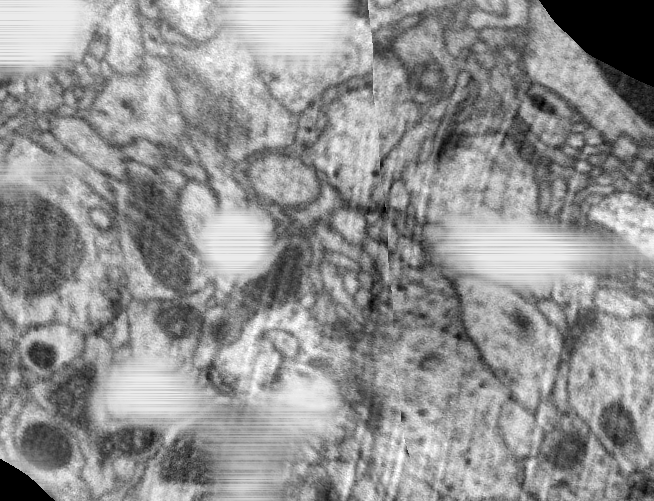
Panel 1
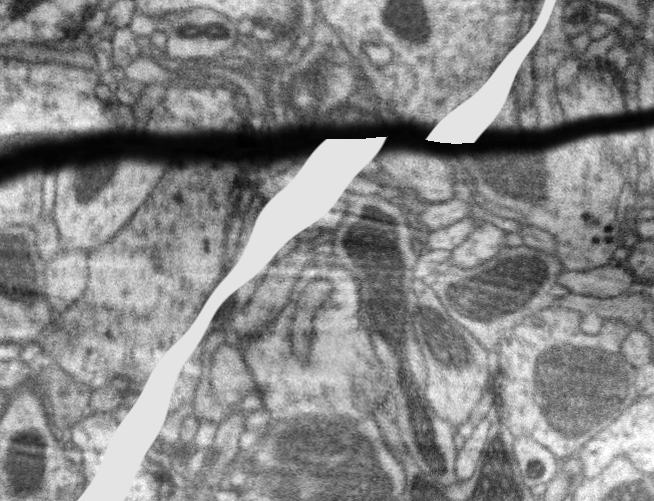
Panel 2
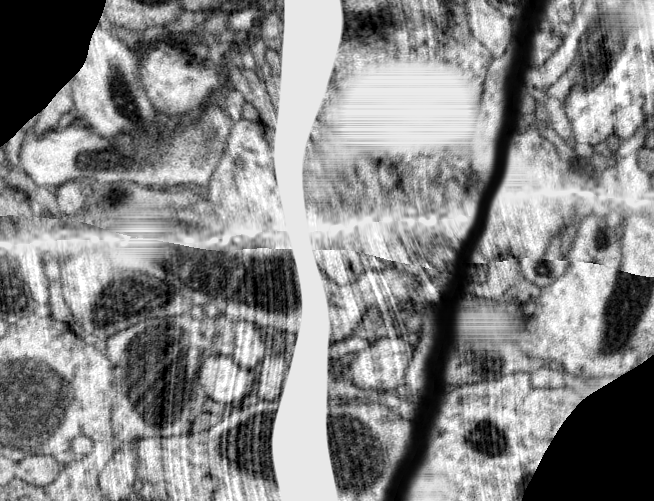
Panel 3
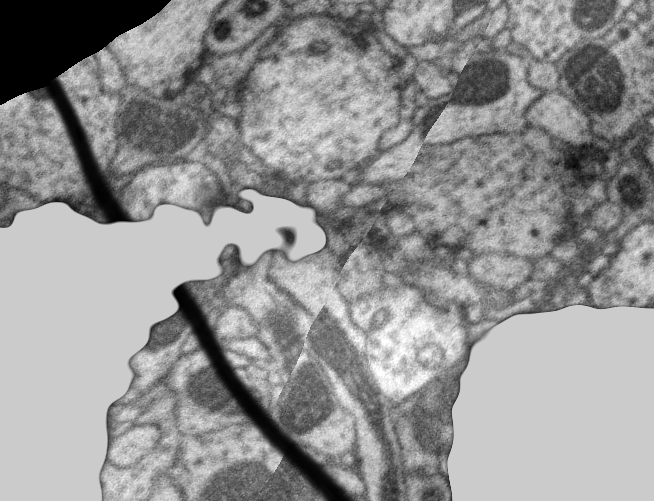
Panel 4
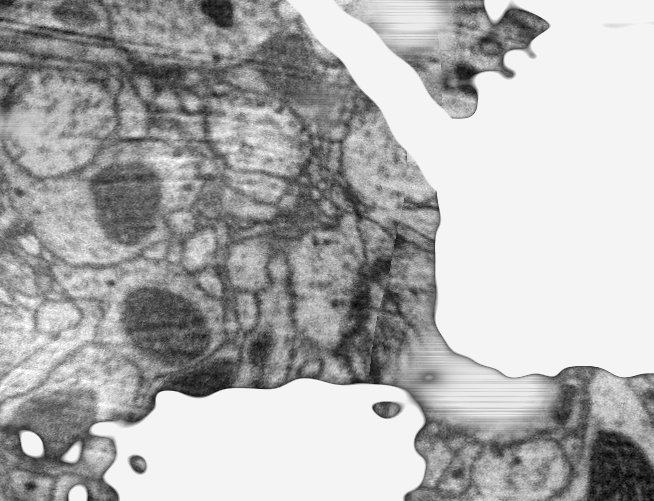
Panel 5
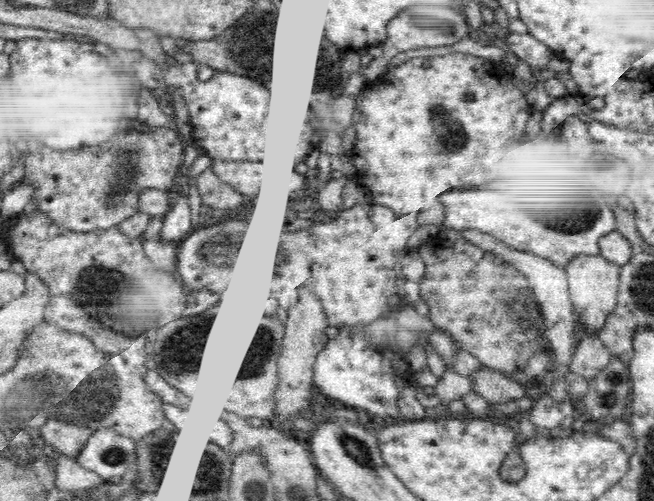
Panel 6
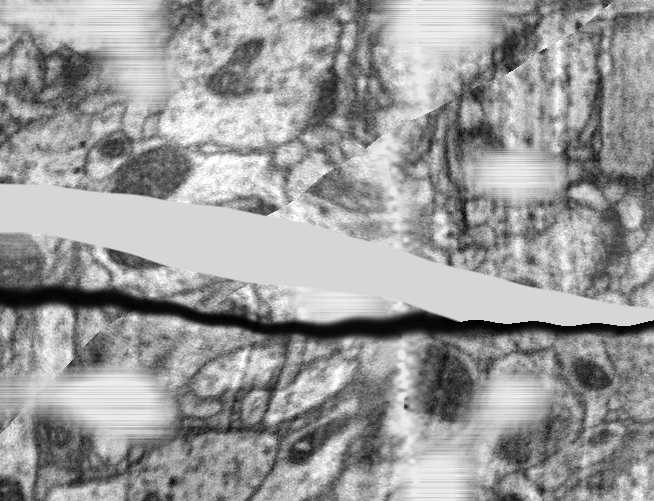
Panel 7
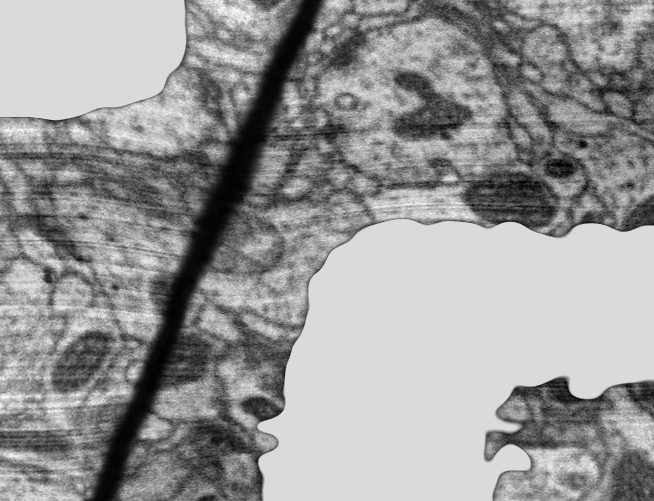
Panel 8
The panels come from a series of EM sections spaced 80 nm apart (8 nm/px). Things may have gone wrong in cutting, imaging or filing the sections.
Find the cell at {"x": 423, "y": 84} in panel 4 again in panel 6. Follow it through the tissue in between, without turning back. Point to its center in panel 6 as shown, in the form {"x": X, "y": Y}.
{"x": 581, "y": 145}

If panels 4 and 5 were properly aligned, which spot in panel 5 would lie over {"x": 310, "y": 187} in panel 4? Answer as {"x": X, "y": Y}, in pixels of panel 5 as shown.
{"x": 368, "y": 220}

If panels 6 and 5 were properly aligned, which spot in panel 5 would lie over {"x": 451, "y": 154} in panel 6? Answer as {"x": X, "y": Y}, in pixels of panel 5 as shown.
{"x": 470, "y": 104}

